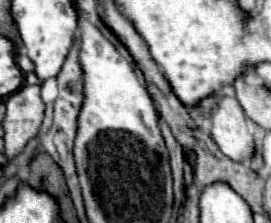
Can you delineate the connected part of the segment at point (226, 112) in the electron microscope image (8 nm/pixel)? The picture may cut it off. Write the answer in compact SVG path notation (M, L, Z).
M221 96L211 120L211 138L225 156L233 160L245 160L253 154L255 138L235 98Z

